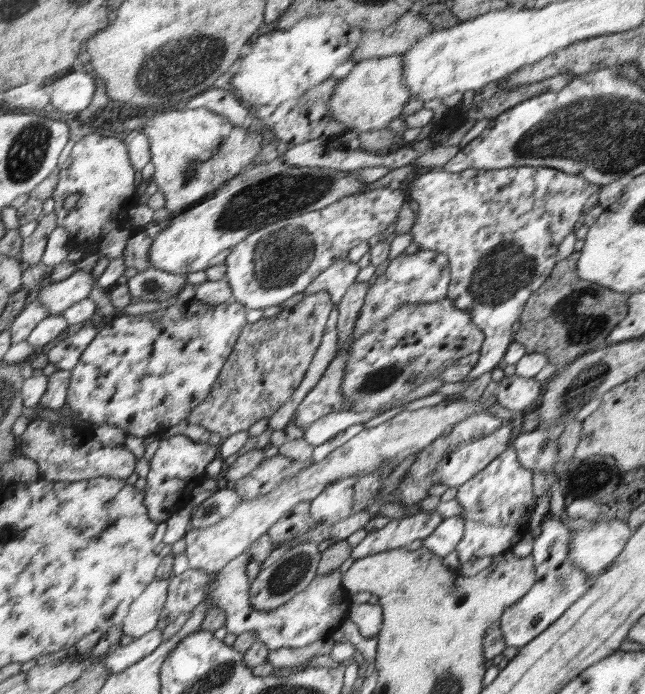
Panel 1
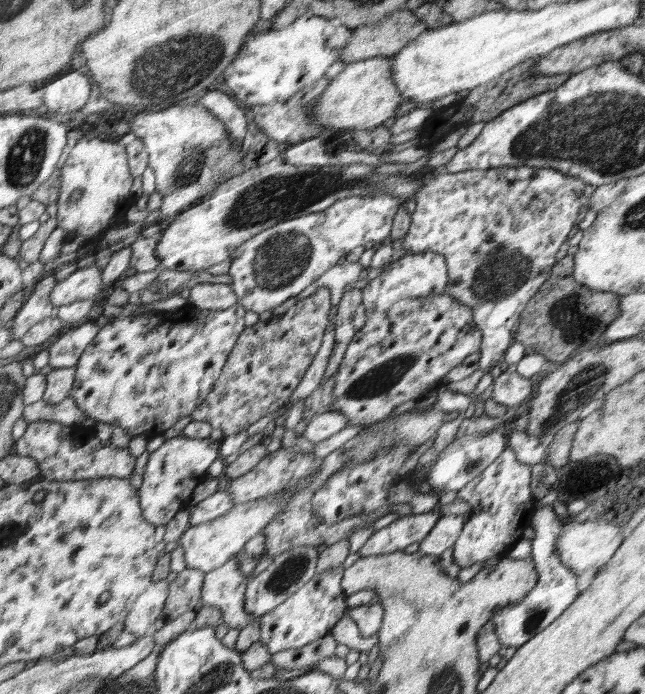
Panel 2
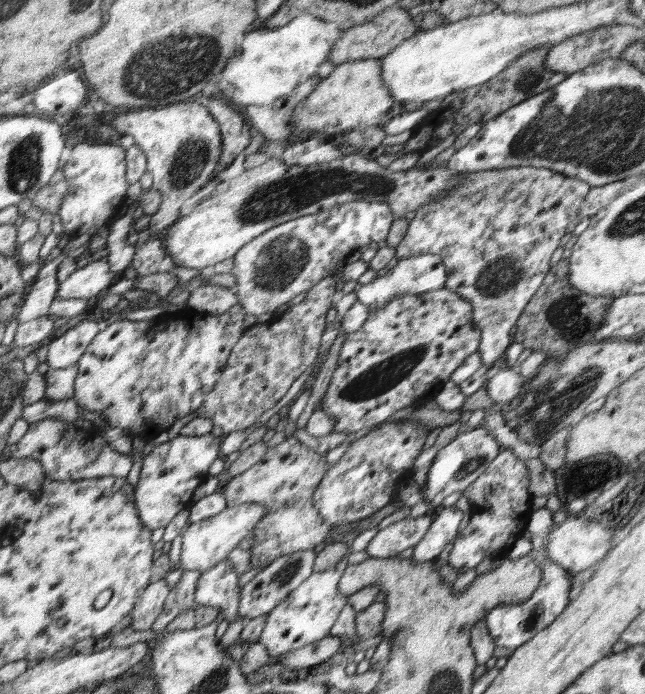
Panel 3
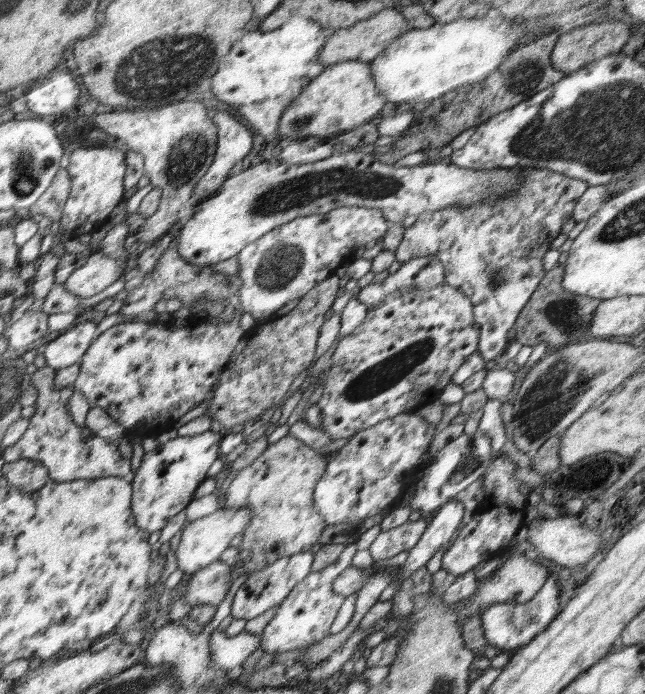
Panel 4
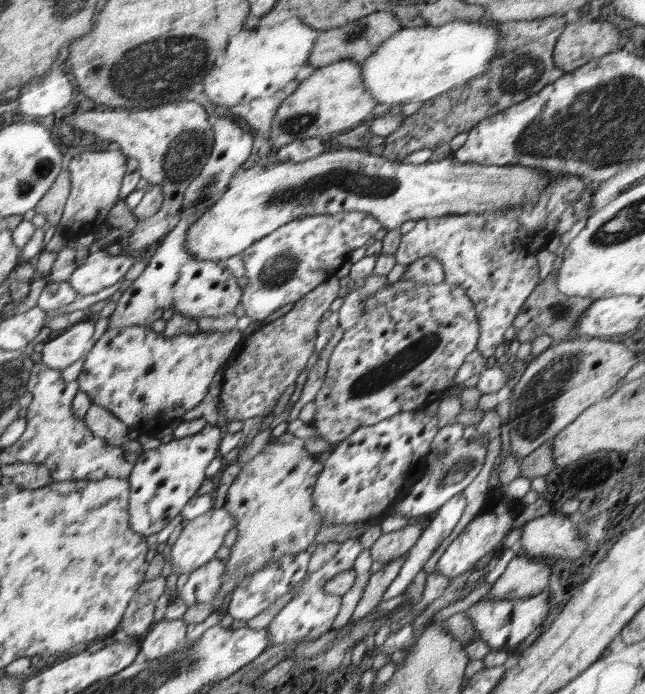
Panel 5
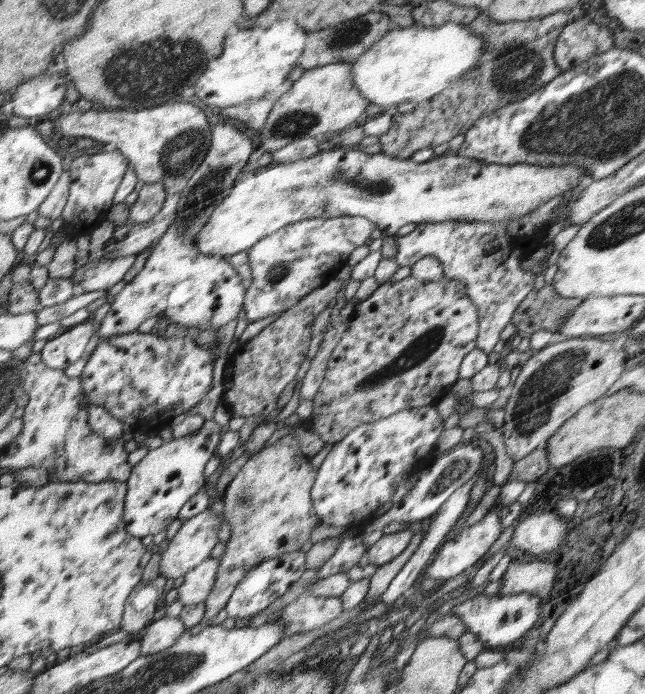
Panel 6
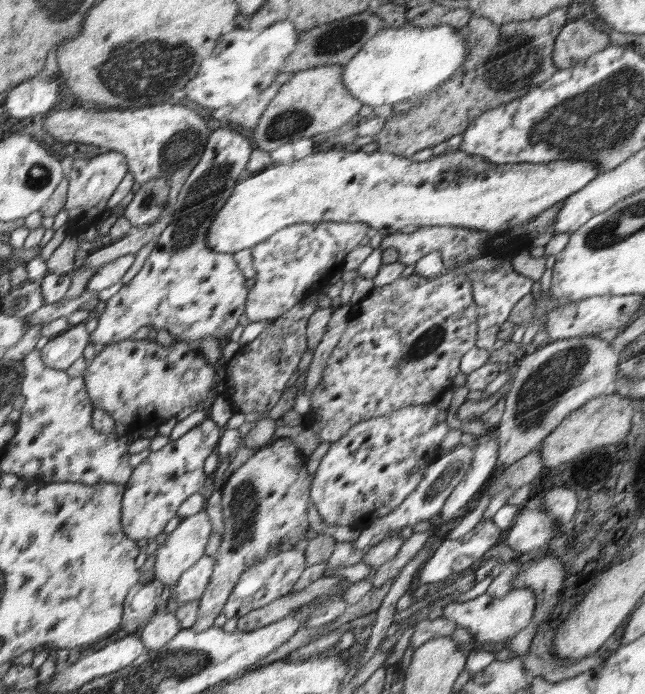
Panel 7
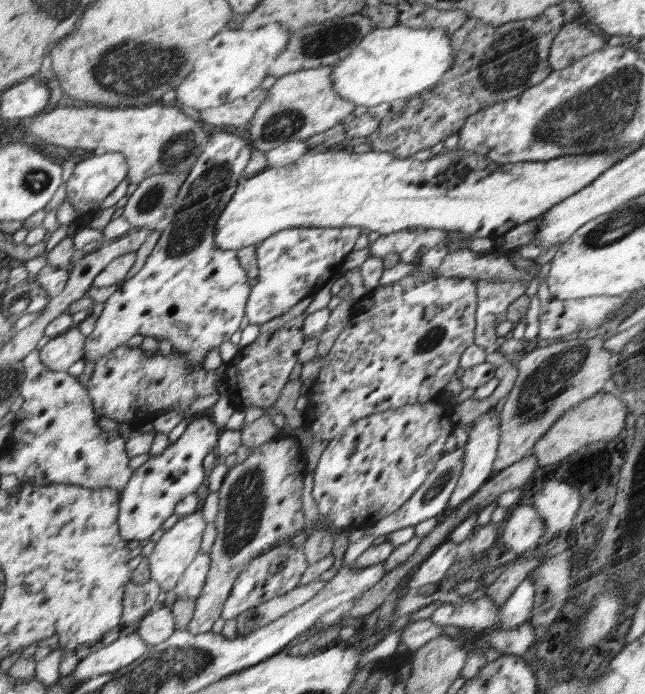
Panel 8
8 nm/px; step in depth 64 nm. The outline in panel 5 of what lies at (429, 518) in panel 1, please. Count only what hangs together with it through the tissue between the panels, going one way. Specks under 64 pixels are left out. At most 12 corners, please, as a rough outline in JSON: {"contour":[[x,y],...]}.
{"contour":[[422,524],[382,533],[369,548],[373,561],[389,562],[407,553]]}

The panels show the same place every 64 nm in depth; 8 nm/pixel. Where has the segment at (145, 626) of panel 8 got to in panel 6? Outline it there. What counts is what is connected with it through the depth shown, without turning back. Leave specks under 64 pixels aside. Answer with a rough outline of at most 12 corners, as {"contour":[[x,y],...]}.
{"contour":[[178,618],[153,621],[140,656],[171,649],[186,632]]}

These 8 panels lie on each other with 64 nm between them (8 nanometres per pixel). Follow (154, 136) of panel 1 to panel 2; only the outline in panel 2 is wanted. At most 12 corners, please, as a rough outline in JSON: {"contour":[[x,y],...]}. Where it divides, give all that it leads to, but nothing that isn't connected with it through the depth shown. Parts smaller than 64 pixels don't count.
{"contour":[[202,106],[148,108],[163,227],[248,156]]}

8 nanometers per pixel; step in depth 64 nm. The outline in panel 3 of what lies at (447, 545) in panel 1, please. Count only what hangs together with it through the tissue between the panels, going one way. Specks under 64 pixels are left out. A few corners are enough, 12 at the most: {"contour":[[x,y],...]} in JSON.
{"contour":[[441,507],[422,540],[415,562],[435,560],[457,535],[463,510]]}

